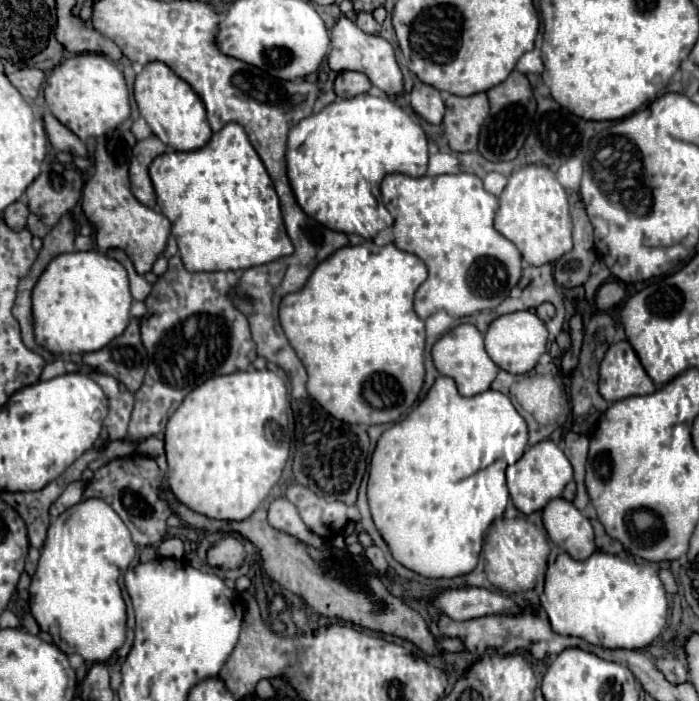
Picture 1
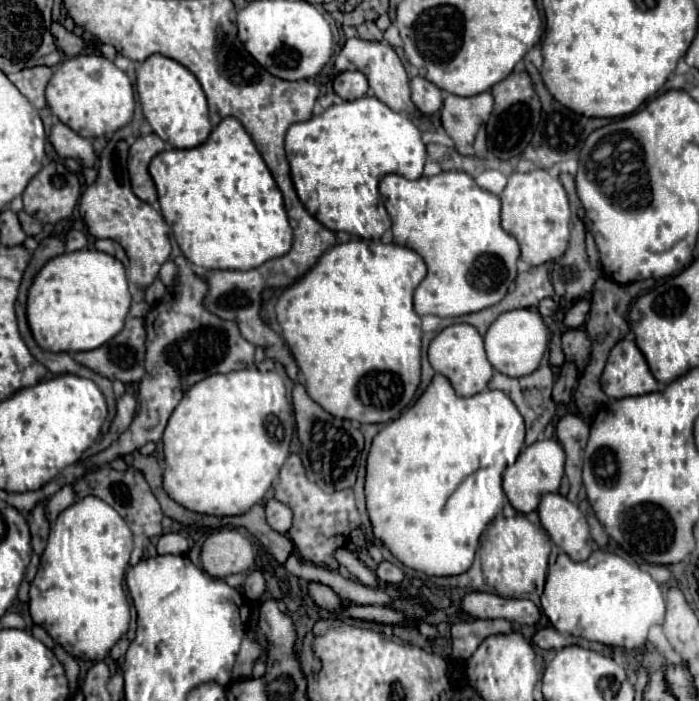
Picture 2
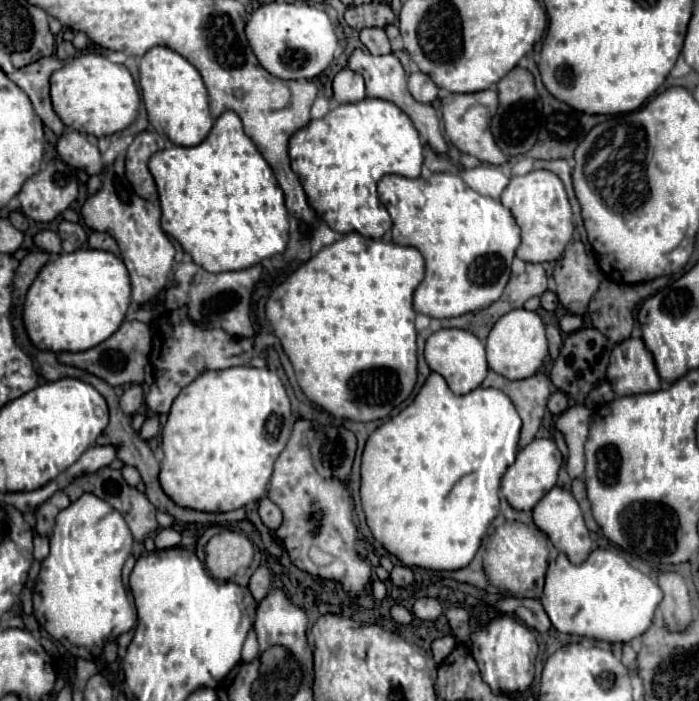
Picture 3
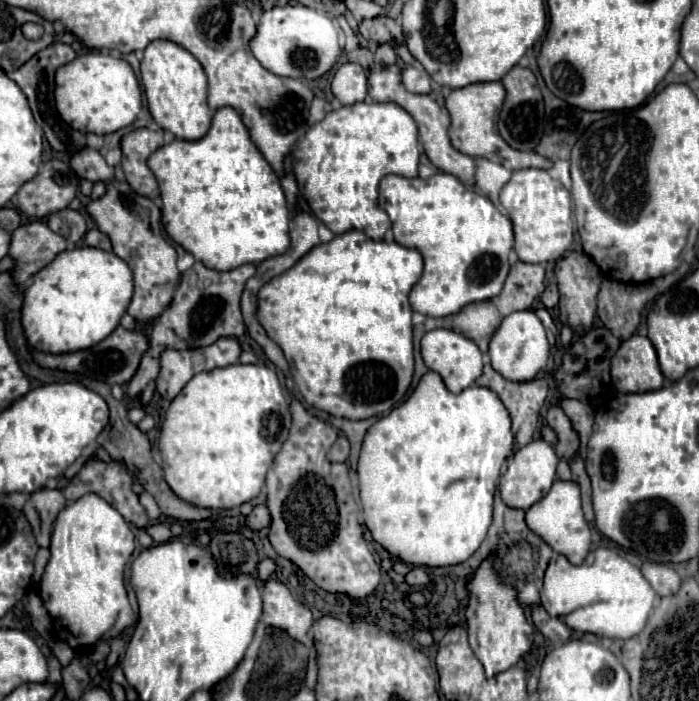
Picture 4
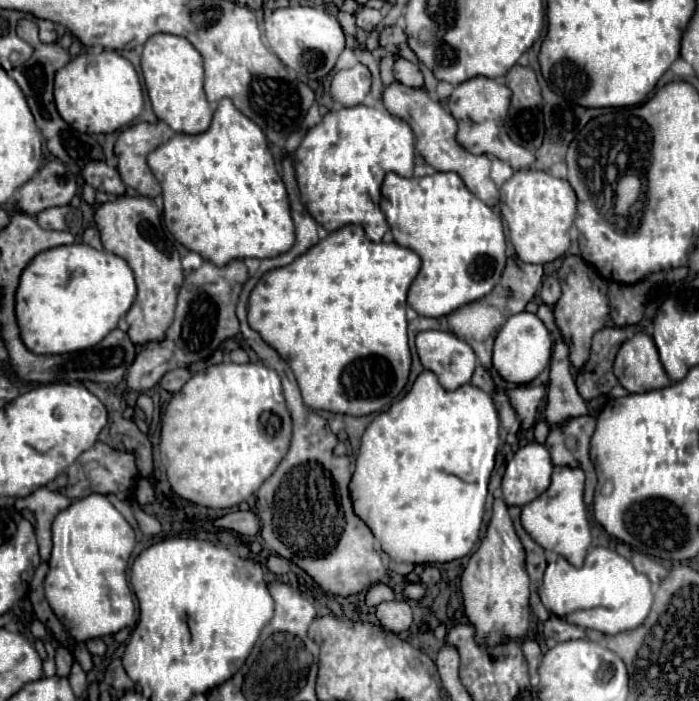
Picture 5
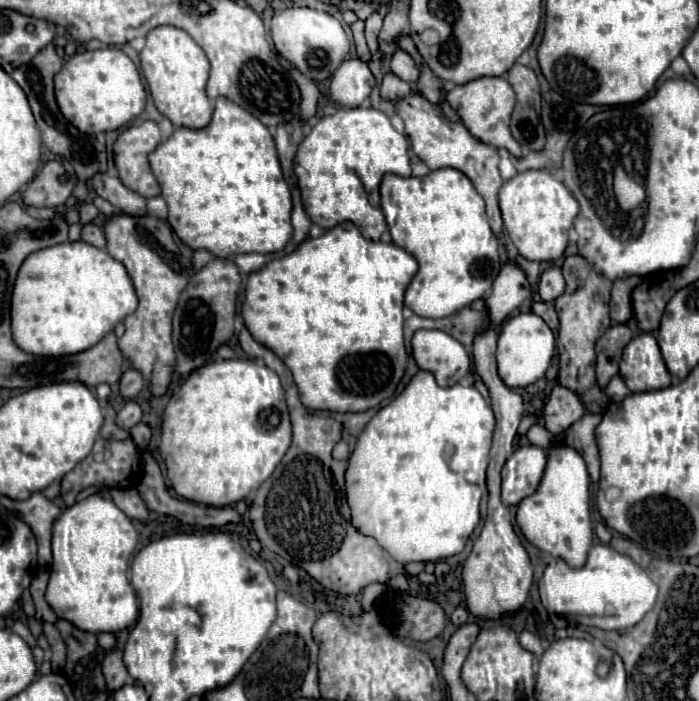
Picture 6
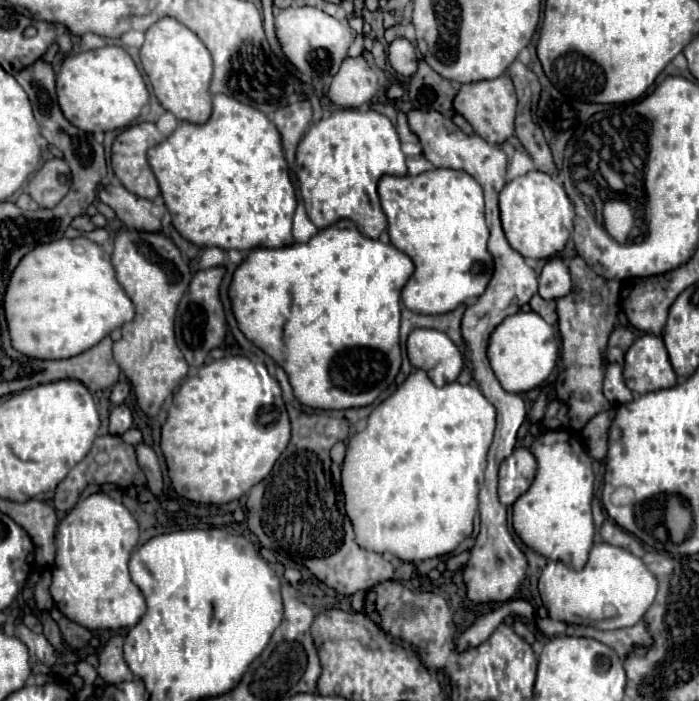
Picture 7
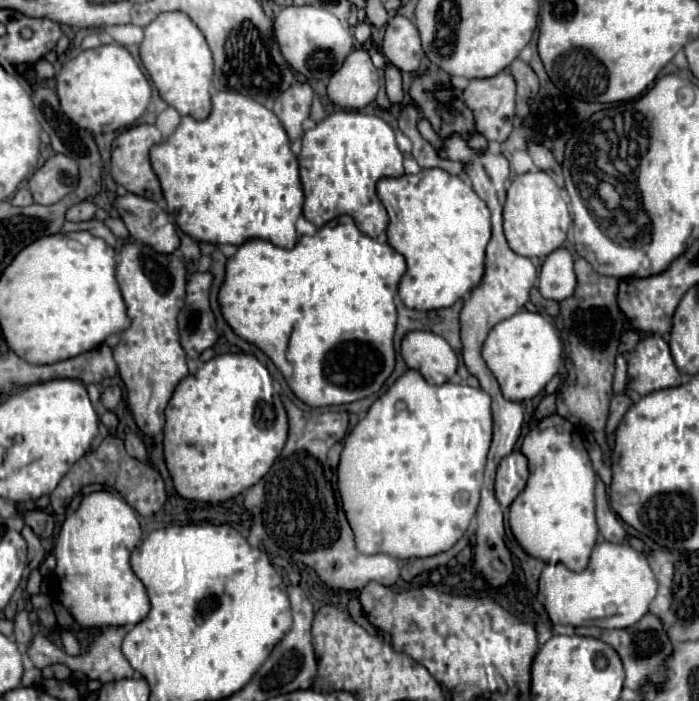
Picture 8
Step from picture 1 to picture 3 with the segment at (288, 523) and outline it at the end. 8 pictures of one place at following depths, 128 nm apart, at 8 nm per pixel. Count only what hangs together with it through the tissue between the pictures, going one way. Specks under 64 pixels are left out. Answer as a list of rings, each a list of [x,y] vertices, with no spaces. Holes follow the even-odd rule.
[[[262,498],[260,506],[258,506],[258,514],[260,514],[260,520],[274,532],[276,528],[280,528],[282,524],[282,512],[280,508],[276,508],[276,504],[270,500],[270,498]]]

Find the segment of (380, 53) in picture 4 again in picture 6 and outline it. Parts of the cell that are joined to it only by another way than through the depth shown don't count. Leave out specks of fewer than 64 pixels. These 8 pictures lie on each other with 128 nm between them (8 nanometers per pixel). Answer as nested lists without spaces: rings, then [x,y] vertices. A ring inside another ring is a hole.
[[[392,72],[384,76],[382,86],[380,86],[380,94],[382,94],[382,98],[386,98],[386,100],[398,100],[398,98],[404,98],[404,96],[408,96],[410,92],[412,92],[410,84],[404,82],[404,80],[400,80],[400,78],[394,76]]]

